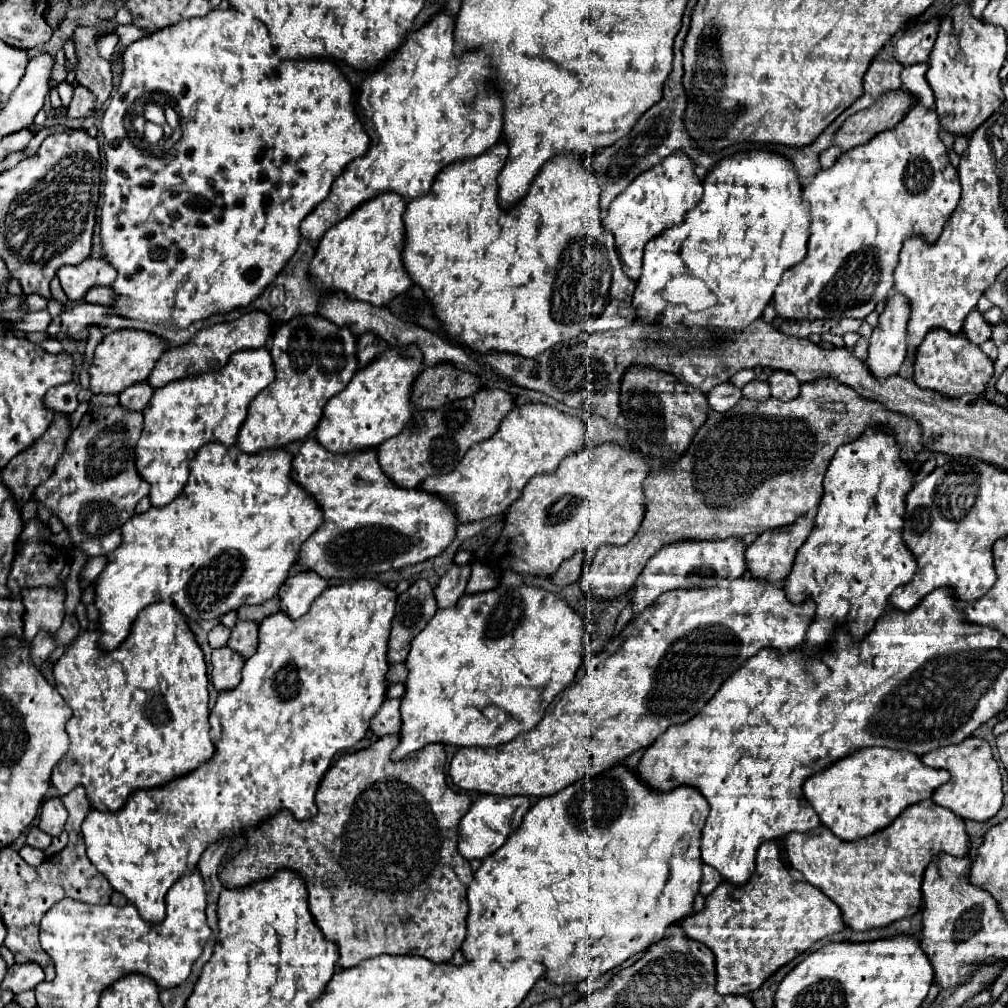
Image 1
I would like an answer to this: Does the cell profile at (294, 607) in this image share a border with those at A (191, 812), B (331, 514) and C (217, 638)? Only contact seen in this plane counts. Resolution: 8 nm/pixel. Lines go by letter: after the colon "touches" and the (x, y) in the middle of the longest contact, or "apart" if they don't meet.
A: touches (308, 609)
B: touches (316, 574)
C: apart

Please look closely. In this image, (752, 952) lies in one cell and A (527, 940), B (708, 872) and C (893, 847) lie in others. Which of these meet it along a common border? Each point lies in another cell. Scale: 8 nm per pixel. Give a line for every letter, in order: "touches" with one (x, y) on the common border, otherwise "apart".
A: touches (686, 916)
B: touches (713, 890)
C: touches (830, 898)

